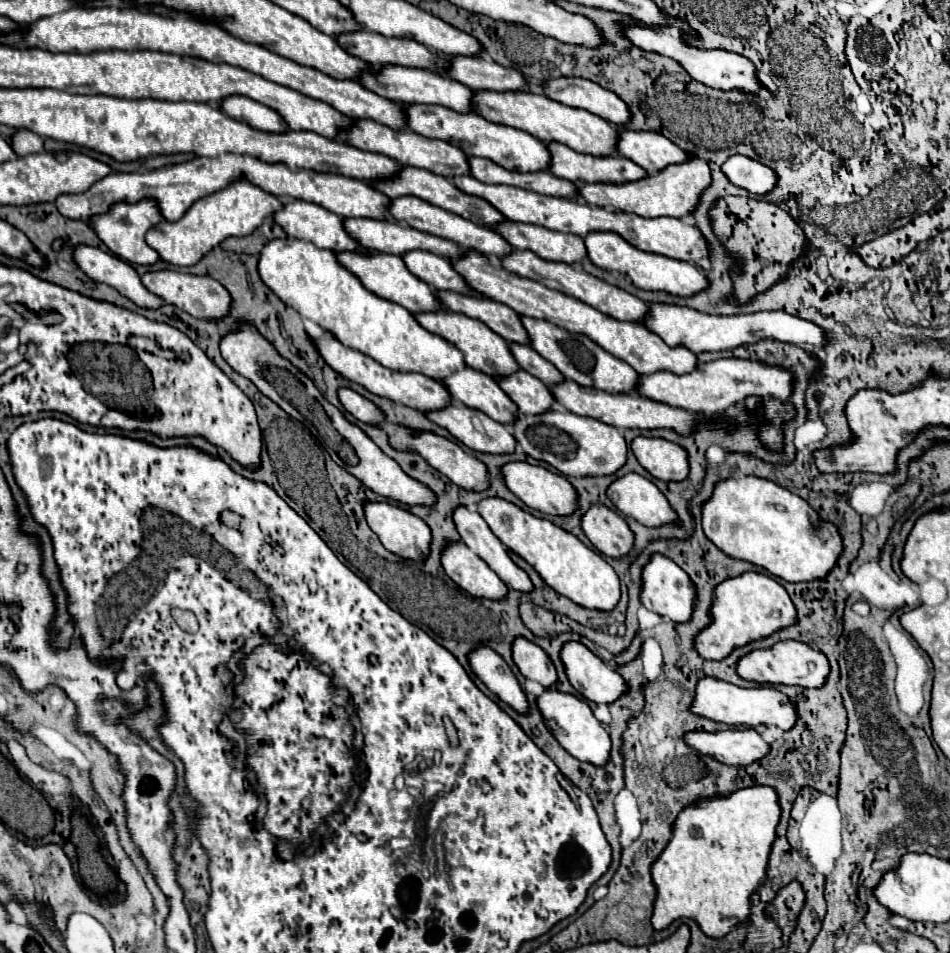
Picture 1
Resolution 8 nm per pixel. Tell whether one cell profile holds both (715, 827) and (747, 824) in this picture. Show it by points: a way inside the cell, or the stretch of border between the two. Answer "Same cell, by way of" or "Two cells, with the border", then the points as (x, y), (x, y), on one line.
Same cell, by way of (733, 824)

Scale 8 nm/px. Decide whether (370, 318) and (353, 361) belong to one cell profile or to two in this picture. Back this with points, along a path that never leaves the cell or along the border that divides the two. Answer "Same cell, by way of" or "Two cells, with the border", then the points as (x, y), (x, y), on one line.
Two cells, with the border (324, 329), (332, 332), (337, 337), (337, 340), (347, 346), (347, 348), (358, 350), (361, 354), (370, 356), (379, 364), (393, 370)

